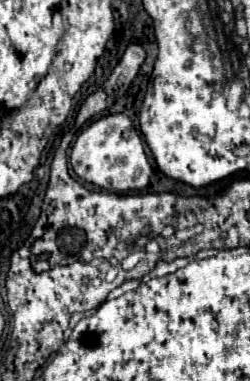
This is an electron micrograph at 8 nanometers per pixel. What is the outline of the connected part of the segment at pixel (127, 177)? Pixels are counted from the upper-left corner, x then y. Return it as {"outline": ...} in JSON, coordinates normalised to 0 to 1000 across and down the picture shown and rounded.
{"outline":[[[444,299],[380,315],[348,331],[292,378],[276,407],[292,451],[412,499],[436,504],[548,504],[592,488],[612,441],[580,409],[572,373],[532,331],[532,320],[500,299]]]}

